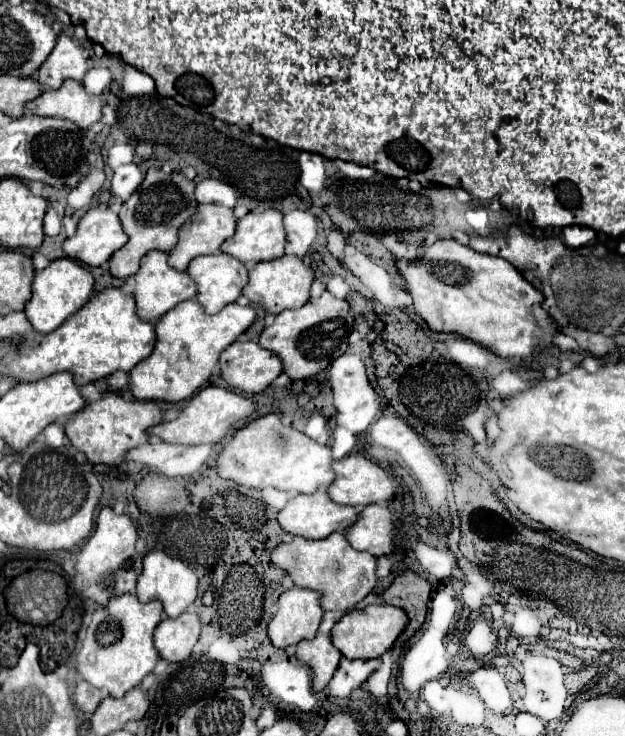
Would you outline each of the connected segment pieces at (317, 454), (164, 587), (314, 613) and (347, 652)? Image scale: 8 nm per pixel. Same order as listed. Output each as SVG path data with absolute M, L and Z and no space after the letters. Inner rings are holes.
M278 415L256 417L224 439L222 451L216 457L216 467L222 479L252 489L276 487L282 491L312 493L316 489L326 489L334 479L330 447L316 443L292 425L282 425Z
M150 551L142 559L142 573L138 575L138 581L136 583L138 583L136 585L136 597L142 603L160 599L162 605L164 605L164 613L170 619L174 619L174 617L182 615L188 609L190 603L194 603L194 599L196 599L196 587L198 587L198 577L180 559L172 559L164 551Z
M300 587L284 591L278 601L278 611L268 623L270 643L286 649L302 639L314 639L322 613L320 593Z
M368 605L364 609L348 611L330 631L334 647L348 659L378 659L382 653L386 653L396 637L406 627L408 617L402 609L390 607L390 605Z

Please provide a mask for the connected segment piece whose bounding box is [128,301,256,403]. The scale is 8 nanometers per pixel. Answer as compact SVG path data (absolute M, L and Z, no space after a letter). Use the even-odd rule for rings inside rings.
M184 301L176 305L172 311L162 315L156 325L156 347L152 355L140 361L130 373L130 391L140 401L164 401L164 403L178 403L182 399L190 399L212 375L212 369L218 365L220 353L238 337L242 335L256 319L256 311L252 307L240 307L236 303L226 305L220 313L208 315L196 301Z

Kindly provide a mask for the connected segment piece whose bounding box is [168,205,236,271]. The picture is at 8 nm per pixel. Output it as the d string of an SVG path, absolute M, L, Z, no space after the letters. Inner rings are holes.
M200 205L198 213L180 227L178 243L168 253L168 263L176 271L186 271L188 263L198 255L216 253L218 247L236 231L232 209L222 205Z

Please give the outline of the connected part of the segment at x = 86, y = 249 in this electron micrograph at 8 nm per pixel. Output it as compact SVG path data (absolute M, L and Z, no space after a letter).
M94 207L82 215L74 237L68 237L62 249L70 259L98 267L108 261L114 251L124 247L126 241L128 235L118 215L106 207Z

